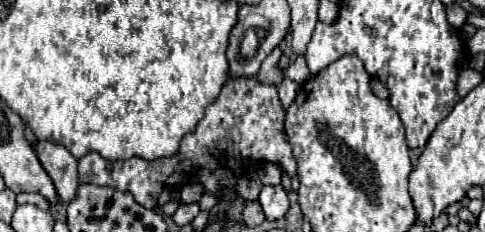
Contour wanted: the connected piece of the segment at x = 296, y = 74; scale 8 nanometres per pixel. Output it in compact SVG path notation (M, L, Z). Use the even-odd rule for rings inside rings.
M301 54L301 56L297 56L297 58L291 62L291 66L283 72L283 76L285 76L285 78L295 80L297 84L303 84L303 82L309 78L309 68L307 68L307 64L305 64L303 54Z

